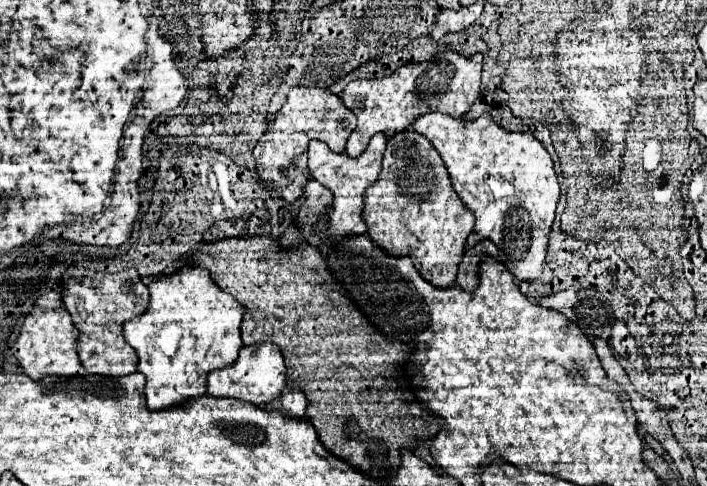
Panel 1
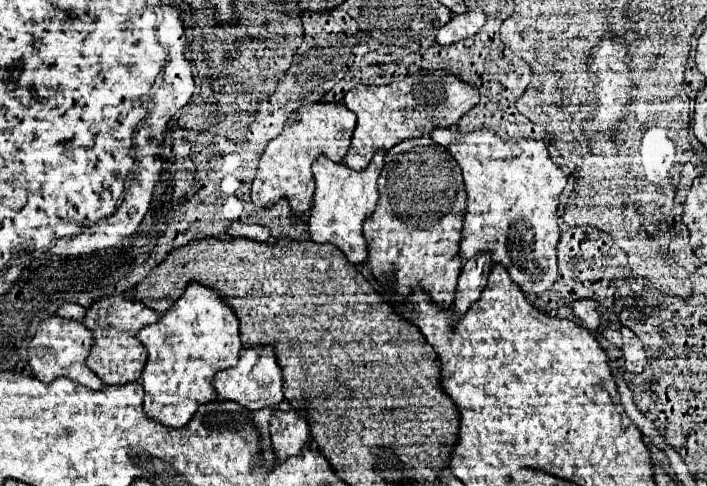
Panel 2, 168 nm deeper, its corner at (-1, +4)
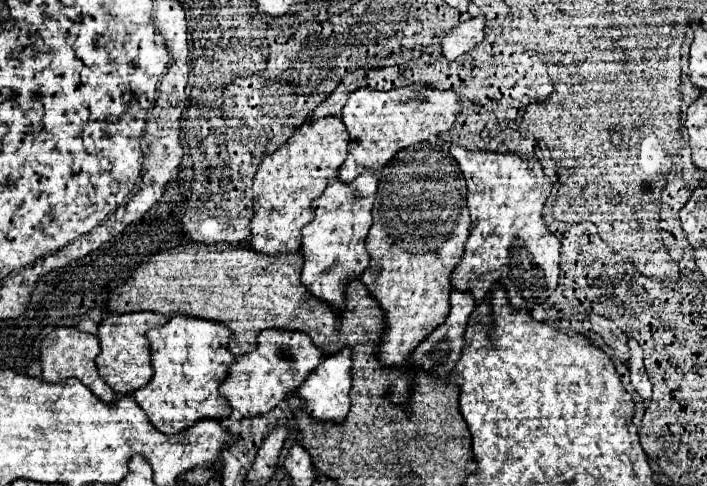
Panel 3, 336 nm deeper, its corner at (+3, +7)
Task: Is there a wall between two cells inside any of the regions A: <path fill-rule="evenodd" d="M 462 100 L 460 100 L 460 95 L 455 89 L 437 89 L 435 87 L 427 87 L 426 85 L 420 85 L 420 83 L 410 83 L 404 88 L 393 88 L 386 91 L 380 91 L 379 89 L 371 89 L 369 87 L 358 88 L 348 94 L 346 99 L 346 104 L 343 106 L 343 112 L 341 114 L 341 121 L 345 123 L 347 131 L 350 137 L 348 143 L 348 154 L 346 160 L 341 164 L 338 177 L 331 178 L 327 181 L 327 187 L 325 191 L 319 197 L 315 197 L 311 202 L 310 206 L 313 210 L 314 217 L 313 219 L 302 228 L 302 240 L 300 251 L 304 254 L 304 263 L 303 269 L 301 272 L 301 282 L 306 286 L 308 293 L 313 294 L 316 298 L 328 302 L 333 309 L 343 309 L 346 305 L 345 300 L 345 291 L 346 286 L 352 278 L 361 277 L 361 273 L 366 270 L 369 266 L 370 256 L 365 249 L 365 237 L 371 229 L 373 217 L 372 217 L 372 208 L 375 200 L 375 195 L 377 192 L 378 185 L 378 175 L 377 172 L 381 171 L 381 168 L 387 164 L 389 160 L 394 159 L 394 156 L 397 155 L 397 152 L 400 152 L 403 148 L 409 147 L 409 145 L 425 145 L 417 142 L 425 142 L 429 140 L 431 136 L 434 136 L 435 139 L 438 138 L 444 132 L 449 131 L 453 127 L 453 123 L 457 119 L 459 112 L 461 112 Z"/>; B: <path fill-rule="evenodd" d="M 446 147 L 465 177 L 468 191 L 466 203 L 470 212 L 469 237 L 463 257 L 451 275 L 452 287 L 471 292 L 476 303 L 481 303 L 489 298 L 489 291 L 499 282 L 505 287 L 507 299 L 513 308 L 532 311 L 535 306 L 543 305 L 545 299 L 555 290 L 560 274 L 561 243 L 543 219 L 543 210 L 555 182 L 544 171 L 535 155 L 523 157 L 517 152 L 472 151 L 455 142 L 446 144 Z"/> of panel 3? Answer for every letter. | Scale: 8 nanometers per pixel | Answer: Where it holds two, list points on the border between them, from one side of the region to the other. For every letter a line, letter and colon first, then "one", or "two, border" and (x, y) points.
A: two, border (376, 172), (371, 170), (363, 172), (347, 182), (337, 177)
B: one

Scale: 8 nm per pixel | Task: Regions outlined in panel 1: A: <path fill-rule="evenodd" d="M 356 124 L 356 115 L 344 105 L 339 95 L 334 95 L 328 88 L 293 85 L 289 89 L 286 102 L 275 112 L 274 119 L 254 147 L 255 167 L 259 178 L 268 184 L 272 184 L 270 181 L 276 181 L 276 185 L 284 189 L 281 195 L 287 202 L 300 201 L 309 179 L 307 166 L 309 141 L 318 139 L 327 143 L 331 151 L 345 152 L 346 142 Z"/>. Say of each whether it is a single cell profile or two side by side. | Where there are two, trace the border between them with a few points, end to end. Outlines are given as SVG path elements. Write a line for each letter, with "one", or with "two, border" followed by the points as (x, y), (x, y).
A: one

